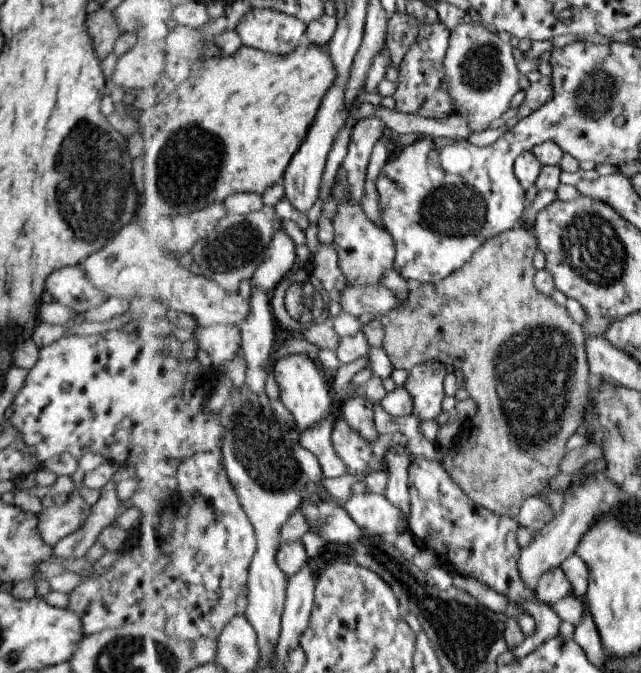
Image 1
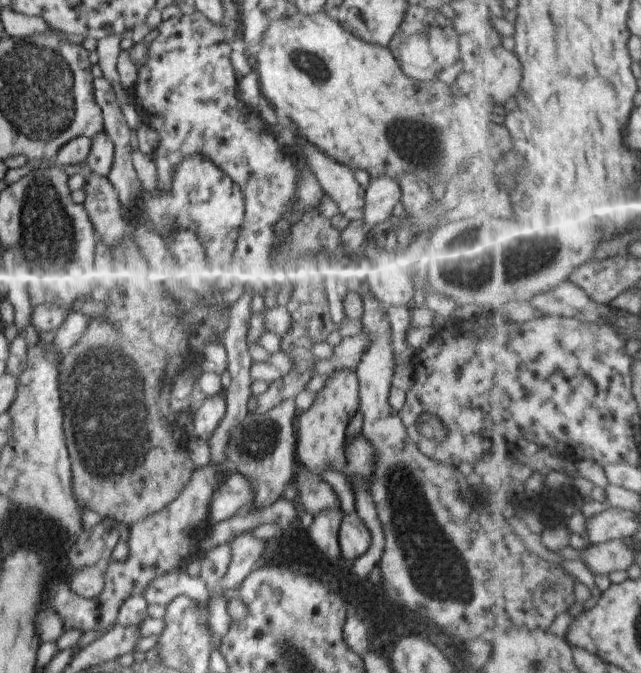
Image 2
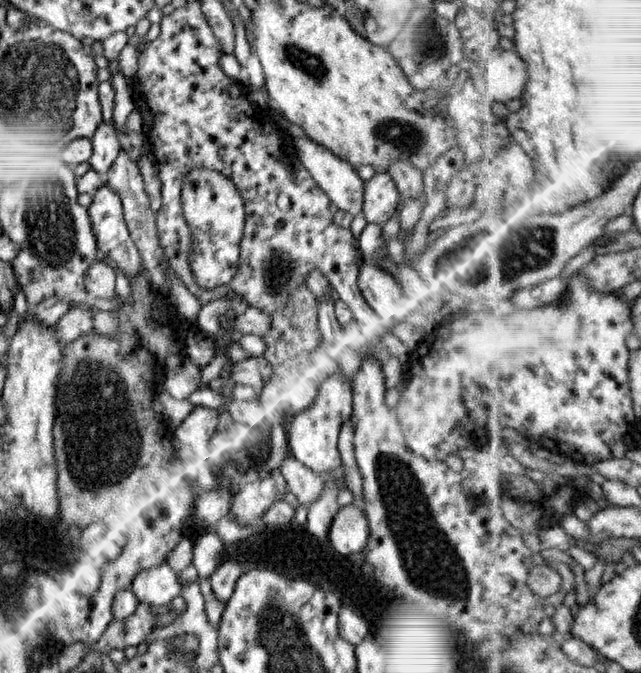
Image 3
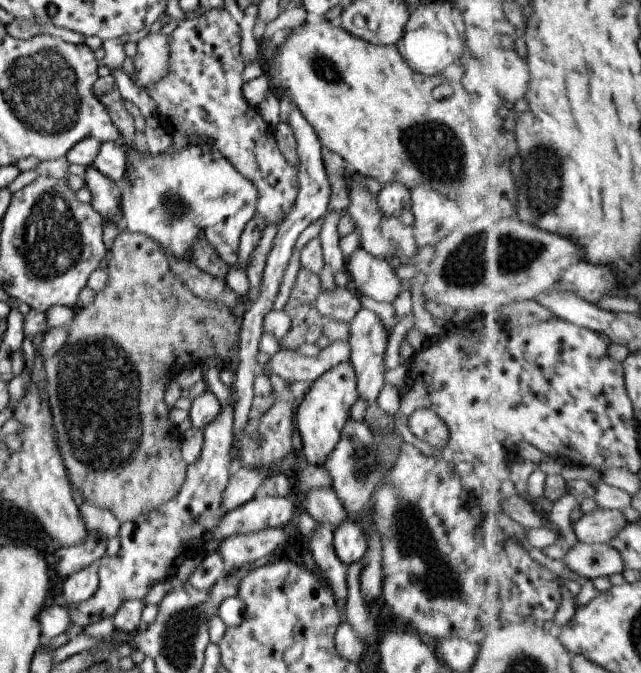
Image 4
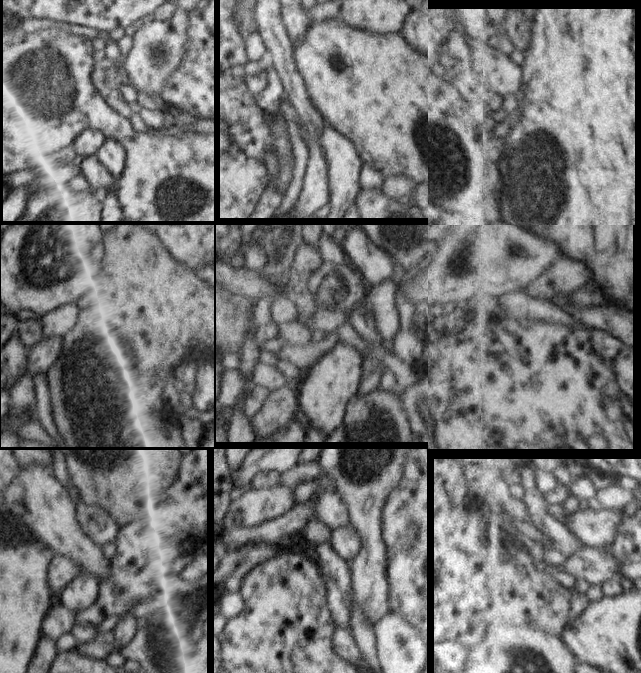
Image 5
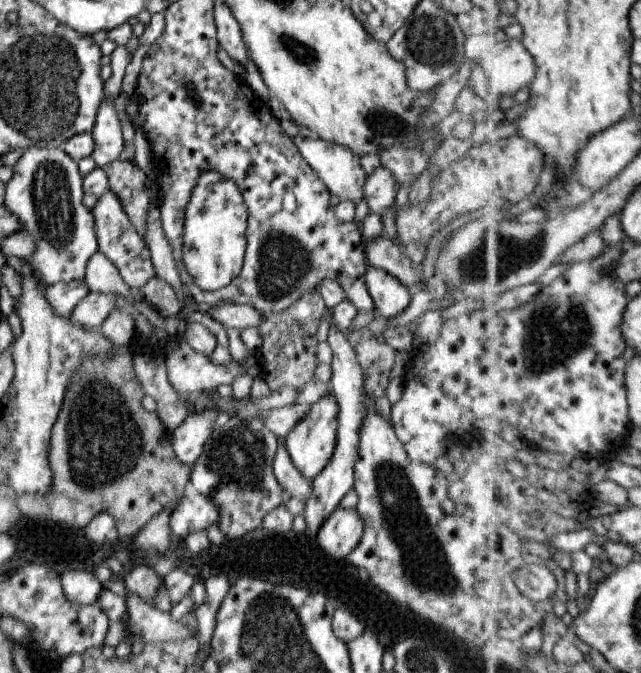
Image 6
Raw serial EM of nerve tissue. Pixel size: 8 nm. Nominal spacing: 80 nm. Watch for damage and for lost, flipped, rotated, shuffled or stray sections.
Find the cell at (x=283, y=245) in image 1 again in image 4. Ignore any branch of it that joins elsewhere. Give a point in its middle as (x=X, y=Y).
(x=374, y=278)

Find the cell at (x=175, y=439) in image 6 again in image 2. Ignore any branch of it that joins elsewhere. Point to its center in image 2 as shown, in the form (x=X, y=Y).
(x=211, y=412)

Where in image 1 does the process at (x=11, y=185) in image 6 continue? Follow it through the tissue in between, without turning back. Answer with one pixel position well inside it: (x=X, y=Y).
(x=596, y=256)

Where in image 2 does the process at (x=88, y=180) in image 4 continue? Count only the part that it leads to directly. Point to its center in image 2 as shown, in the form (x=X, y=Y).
(x=101, y=203)

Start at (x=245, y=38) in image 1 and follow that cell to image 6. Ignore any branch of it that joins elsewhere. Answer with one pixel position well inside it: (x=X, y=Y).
(x=387, y=0)

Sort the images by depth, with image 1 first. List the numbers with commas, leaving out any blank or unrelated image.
1, 5, 4, 2, 3, 6

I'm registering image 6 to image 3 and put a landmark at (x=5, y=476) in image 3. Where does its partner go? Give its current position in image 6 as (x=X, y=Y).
(x=9, y=473)

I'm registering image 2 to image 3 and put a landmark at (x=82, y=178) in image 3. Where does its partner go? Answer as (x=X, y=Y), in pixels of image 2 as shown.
(x=79, y=176)

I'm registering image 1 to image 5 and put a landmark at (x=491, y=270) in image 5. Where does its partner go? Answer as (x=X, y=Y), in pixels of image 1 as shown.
(x=138, y=277)

